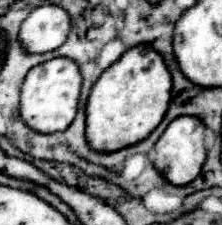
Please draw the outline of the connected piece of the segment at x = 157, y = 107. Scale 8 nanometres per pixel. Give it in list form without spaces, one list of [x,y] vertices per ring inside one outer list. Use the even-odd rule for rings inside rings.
[[[149,45],[127,49],[107,67],[87,101],[87,141],[95,151],[117,151],[143,141],[163,119],[171,101],[171,73],[161,53]]]

